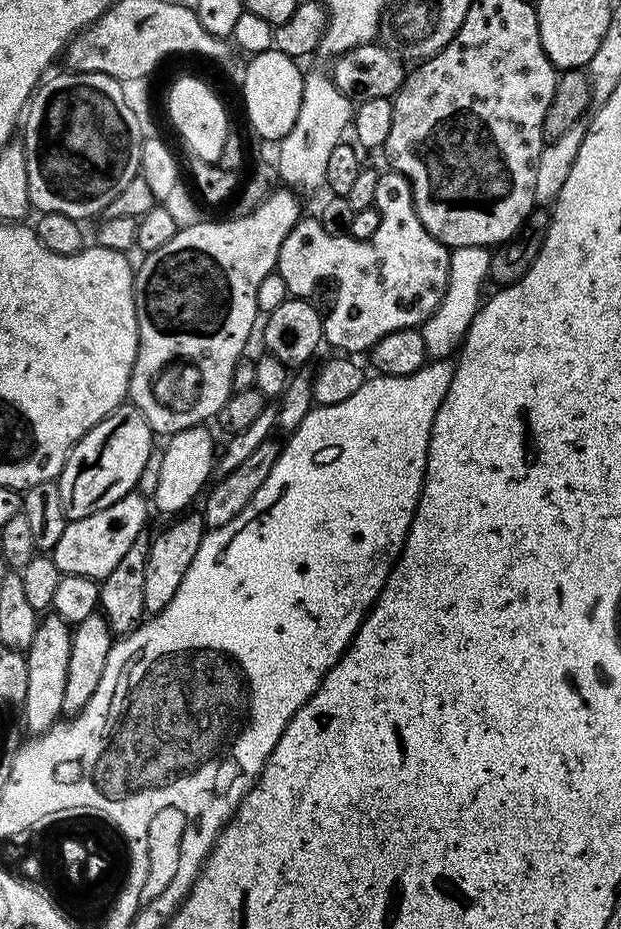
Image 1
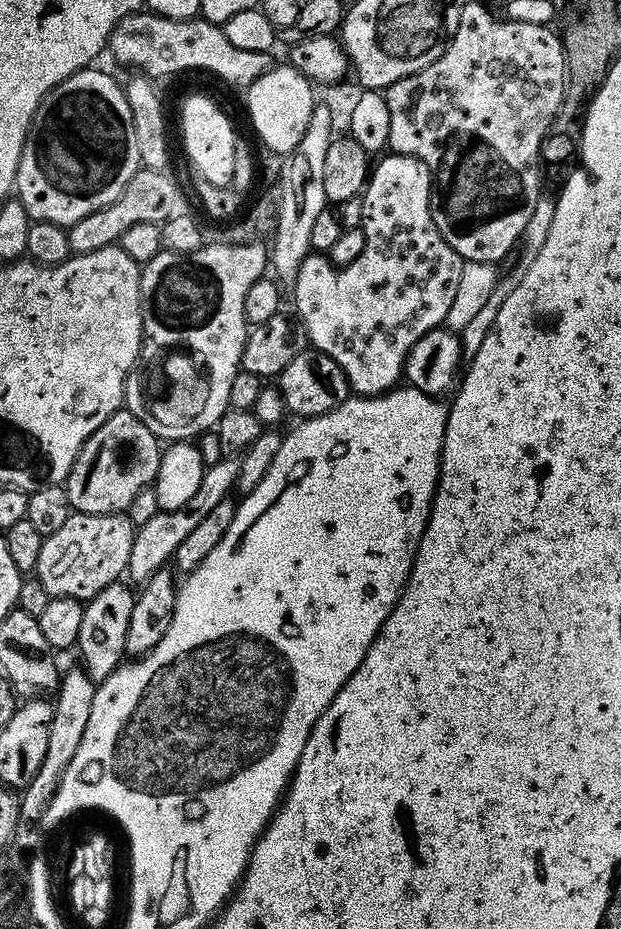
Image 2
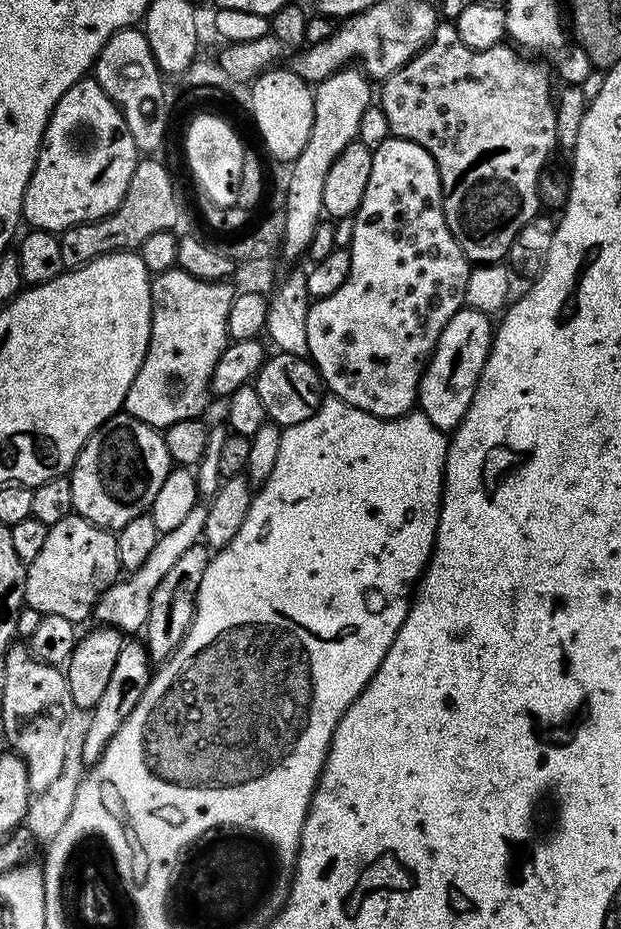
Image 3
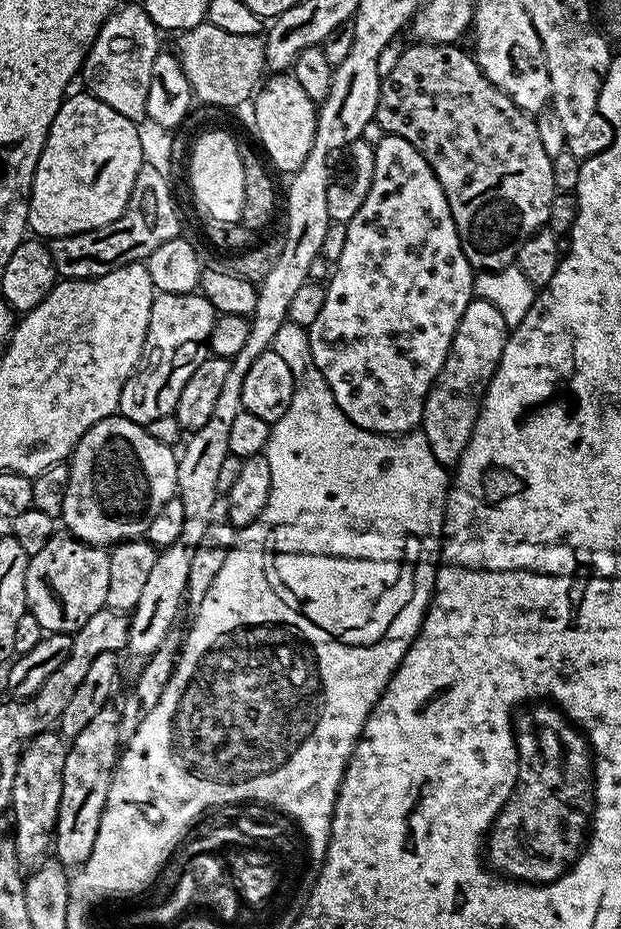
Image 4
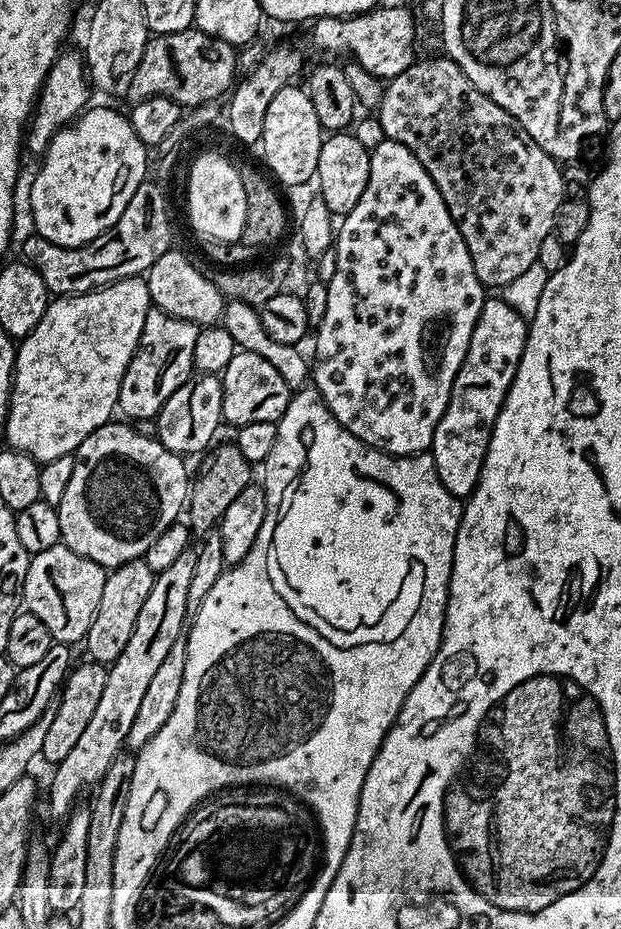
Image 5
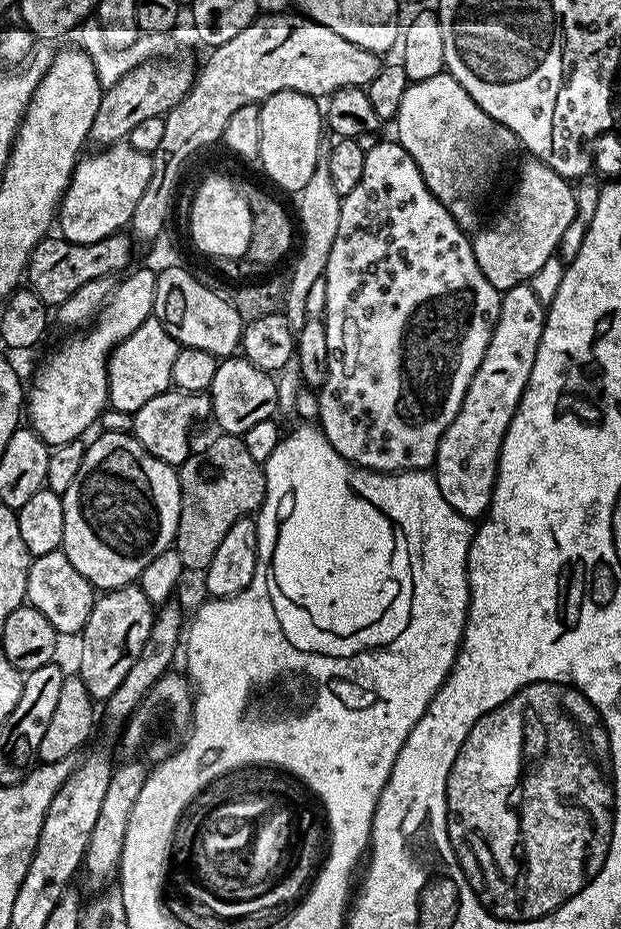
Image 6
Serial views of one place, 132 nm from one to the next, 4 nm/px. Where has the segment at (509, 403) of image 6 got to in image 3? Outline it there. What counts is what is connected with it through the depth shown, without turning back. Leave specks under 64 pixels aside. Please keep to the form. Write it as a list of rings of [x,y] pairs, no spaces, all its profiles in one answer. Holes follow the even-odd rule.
[[[467,306],[458,309],[454,318],[446,322],[436,349],[424,368],[418,389],[419,411],[446,434],[456,429],[462,418],[466,418],[466,410],[470,410],[482,366],[486,366],[486,358],[492,349],[494,324],[488,320],[491,319],[487,312],[479,312],[476,308]]]

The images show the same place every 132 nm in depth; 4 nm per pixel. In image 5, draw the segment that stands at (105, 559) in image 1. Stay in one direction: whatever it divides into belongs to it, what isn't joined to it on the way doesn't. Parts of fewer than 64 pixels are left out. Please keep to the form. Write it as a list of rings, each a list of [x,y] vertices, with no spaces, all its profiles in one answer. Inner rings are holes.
[[[62,542],[50,546],[50,550],[35,553],[29,559],[26,578],[24,579],[24,594],[22,604],[27,611],[42,618],[46,630],[50,630],[53,641],[57,644],[75,646],[87,637],[90,626],[94,622],[94,614],[98,610],[98,602],[102,599],[102,586],[106,586],[108,572],[98,562],[70,550]]]

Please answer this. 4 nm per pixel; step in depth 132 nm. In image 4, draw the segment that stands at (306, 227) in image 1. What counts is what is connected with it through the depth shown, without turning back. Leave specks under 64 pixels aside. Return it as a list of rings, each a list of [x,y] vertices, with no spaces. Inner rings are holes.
[[[385,134],[374,147],[376,149],[374,182],[370,182],[370,194],[366,194],[366,202],[362,202],[362,210],[358,210],[358,214],[354,214],[354,218],[347,223],[346,246],[342,250],[342,258],[338,258],[331,269],[330,279],[324,290],[322,310],[318,314],[318,318],[314,318],[314,322],[307,328],[308,341],[310,342],[310,350],[314,354],[314,366],[318,366],[318,370],[322,370],[322,378],[326,378],[326,382],[334,394],[334,402],[338,402],[342,414],[346,414],[346,418],[350,418],[350,422],[371,432],[407,434],[421,427],[428,391],[432,389],[432,383],[438,378],[438,374],[446,362],[446,354],[450,350],[452,339],[458,330],[458,322],[468,303],[474,299],[474,270],[470,266],[466,254],[462,254],[460,235],[454,226],[454,218],[450,214],[446,194],[442,190],[438,178],[434,178],[434,170],[430,170],[426,158],[422,158],[422,154],[418,154],[418,150],[414,150],[414,146],[410,146],[410,142],[406,142],[406,138],[398,138],[397,136]]]

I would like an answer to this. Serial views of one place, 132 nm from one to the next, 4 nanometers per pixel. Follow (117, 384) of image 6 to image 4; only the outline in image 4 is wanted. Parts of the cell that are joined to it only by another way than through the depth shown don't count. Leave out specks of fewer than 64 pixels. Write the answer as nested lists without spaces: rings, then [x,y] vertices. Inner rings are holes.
[[[156,292],[153,295],[142,363],[122,390],[119,415],[135,424],[152,426],[155,420],[175,413],[178,398],[182,398],[182,389],[186,387],[186,382],[190,382],[190,374],[198,370],[203,360],[209,359],[208,339],[217,315],[216,308],[207,297],[196,292]]]

